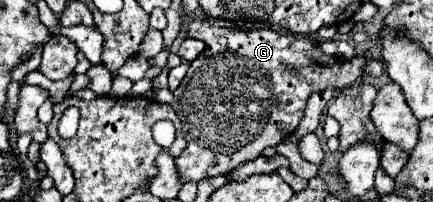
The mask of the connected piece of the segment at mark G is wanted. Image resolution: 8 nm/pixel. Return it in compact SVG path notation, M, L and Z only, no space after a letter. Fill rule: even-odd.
M193 17L189 35L193 39L205 41L207 49L195 61L191 61L185 79L173 91L175 99L171 107L175 109L175 113L179 113L183 125L191 125L191 129L185 129L187 149L185 153L181 153L181 157L175 159L183 183L227 175L227 171L235 169L237 165L259 157L265 147L279 145L297 129L307 99L315 91L345 89L353 85L361 75L371 74L377 77L385 71L381 60L358 56L353 61L341 61L337 55L325 55L321 51L321 45L309 37L287 35L271 29L231 31L211 25L205 17Z

